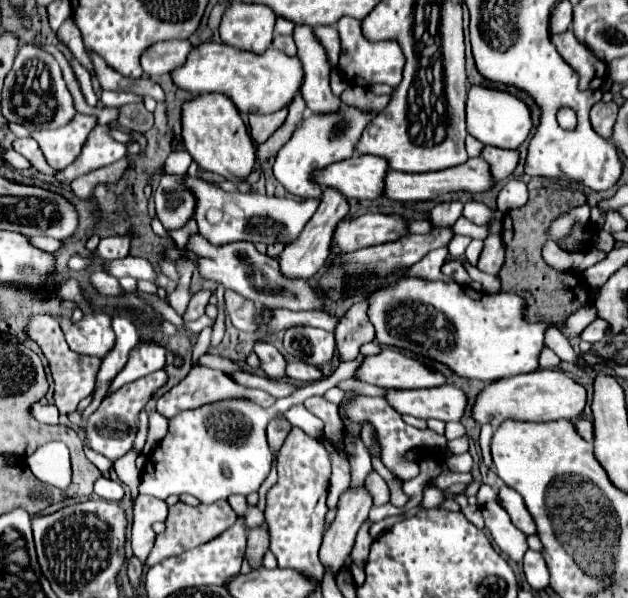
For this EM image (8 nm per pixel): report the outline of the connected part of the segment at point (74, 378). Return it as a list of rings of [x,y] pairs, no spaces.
[[[30,314],[26,318],[24,332],[26,332],[28,340],[38,344],[38,348],[42,350],[42,354],[48,360],[48,366],[50,366],[50,372],[52,372],[52,378],[54,378],[54,404],[56,404],[56,408],[64,416],[74,412],[78,402],[94,390],[96,374],[98,374],[98,368],[100,368],[102,360],[100,358],[88,358],[88,356],[82,356],[82,354],[74,354],[68,348],[60,326],[54,324],[52,318],[48,318],[48,314]]]

